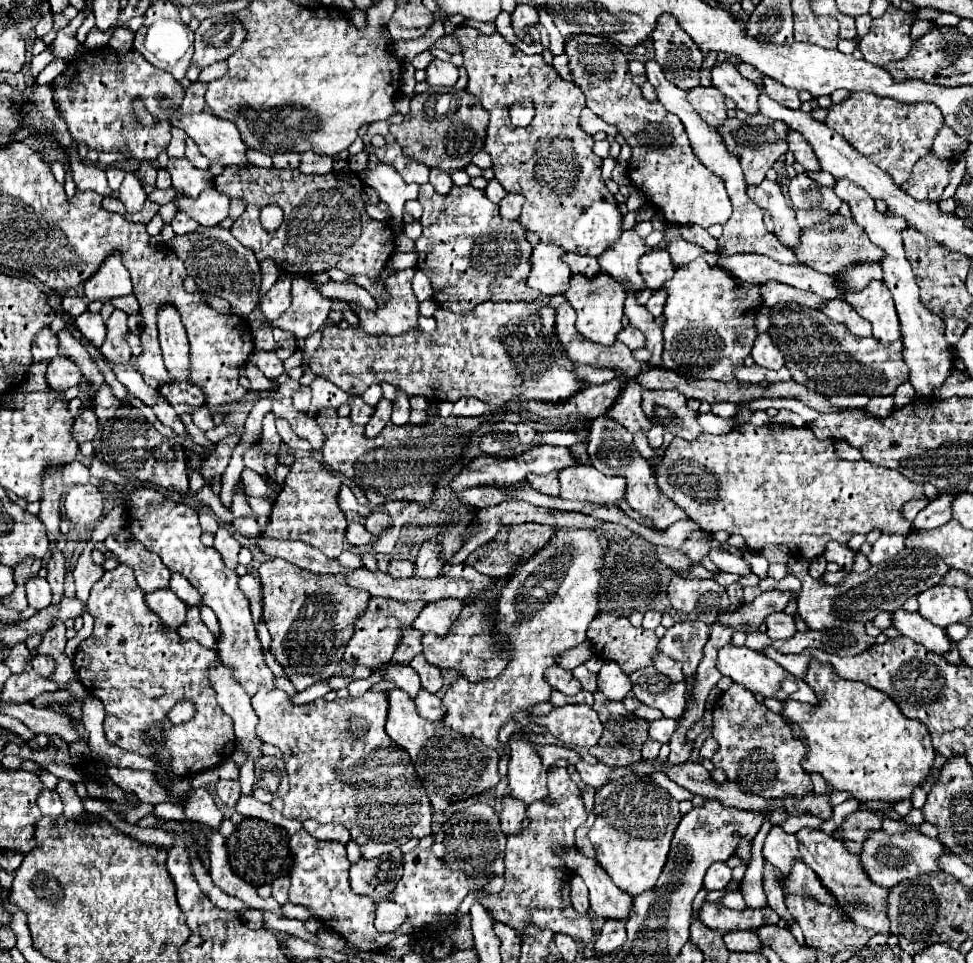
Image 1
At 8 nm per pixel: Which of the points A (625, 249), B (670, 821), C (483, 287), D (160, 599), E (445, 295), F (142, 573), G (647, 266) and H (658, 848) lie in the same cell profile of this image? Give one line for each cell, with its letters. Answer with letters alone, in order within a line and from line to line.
A
B H
C E
D
F
G

